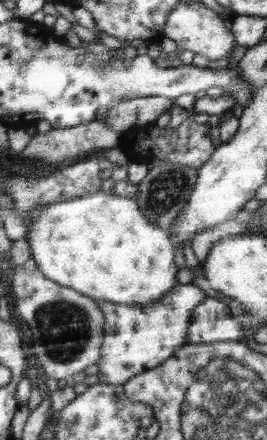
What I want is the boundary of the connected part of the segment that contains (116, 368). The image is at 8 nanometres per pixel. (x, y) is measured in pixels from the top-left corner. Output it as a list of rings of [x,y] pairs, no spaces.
[[[193,282],[178,284],[159,301],[135,305],[98,300],[106,315],[102,358],[96,361],[98,380],[105,384],[120,384],[131,380],[145,370],[162,365],[188,343],[189,325],[193,311],[208,296]]]

